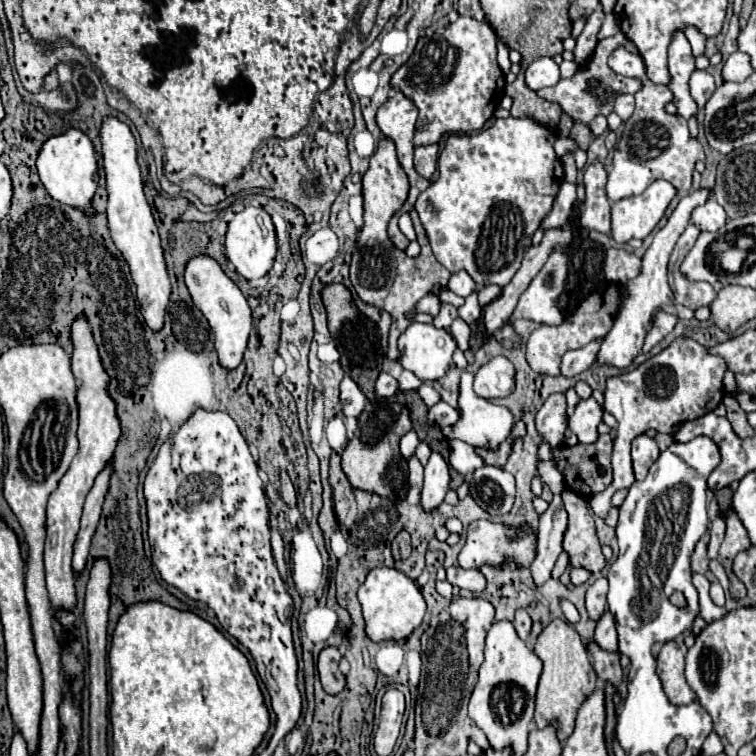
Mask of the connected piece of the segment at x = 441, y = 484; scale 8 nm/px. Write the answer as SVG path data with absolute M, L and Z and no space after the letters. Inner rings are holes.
M432 453L424 467L424 489L422 489L422 499L420 499L422 509L426 513L438 509L448 489L450 489L448 463L438 453Z

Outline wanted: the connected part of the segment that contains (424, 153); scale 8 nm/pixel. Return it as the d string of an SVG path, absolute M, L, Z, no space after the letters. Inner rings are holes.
M438 143L428 145L428 147L418 147L414 151L414 167L422 177L426 177L426 179L432 177L434 169L436 169L436 161L438 161L438 151L440 151Z

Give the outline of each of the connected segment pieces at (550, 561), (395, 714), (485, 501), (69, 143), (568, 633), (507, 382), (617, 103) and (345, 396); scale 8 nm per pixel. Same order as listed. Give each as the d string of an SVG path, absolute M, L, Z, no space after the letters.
M554 495L548 509L540 515L538 525L538 555L530 565L534 585L540 587L550 579L550 571L562 553L562 537L568 525L568 515L564 511L560 495Z
M388 689L382 697L382 715L378 731L374 733L376 753L392 753L400 733L402 715L404 715L404 695L398 689Z
M492 465L476 469L470 477L470 495L472 499L490 515L504 515L514 503L514 477Z
M68 127L66 131L48 137L42 143L42 149L40 149L38 159L36 159L36 167L38 167L40 181L44 183L46 191L56 201L60 201L64 205L80 207L80 209L92 213L90 199L92 199L96 185L98 185L98 175L96 175L98 165L96 165L94 145L84 131L78 131L76 127Z
M554 619L544 627L544 631L538 635L534 643L534 653L544 663L544 671L540 675L538 693L536 693L534 723L538 729L554 725L558 741L566 743L566 739L574 731L574 719L576 719L580 705L588 699L588 693L592 693L596 687L594 667L580 641L578 631L562 619Z
M506 357L490 359L476 371L474 389L484 399L508 397L514 389L514 365Z
M631 94L620 95L614 101L614 111L626 121L630 115L634 112L635 100Z
M344 375L342 383L340 383L340 405L342 405L342 413L346 417L358 417L364 409L364 393L360 391L360 387L348 377Z

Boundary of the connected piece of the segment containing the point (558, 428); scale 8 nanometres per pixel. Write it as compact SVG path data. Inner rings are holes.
M544 403L536 415L536 427L540 439L546 439L550 445L560 445L564 431L568 427L566 403Z

